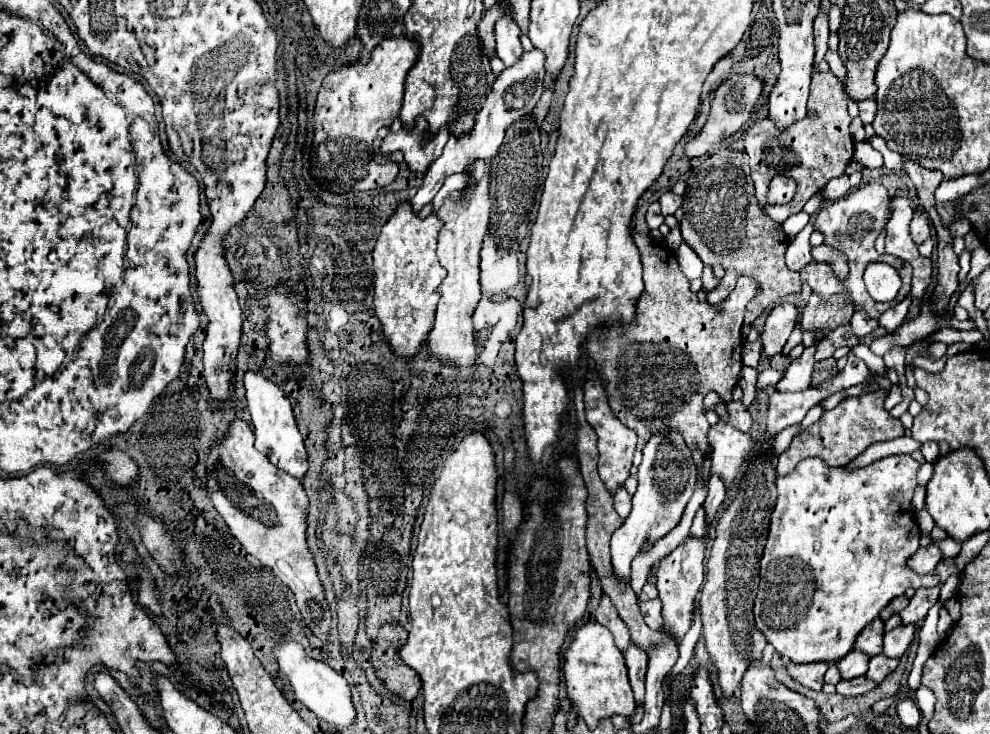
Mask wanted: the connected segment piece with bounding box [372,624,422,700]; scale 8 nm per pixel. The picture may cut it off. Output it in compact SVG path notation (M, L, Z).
M386 624L380 628L376 640L374 640L374 652L372 652L372 664L376 668L378 678L386 684L388 690L400 694L406 700L412 700L418 696L422 688L420 676L408 668L400 658L398 650L406 642L408 632L400 624Z

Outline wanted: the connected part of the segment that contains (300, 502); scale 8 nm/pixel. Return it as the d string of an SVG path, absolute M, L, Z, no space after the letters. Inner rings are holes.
M234 420L232 428L228 430L226 438L218 442L208 454L208 492L214 502L218 514L226 520L232 536L246 548L248 554L258 558L264 566L272 568L274 574L294 592L296 604L306 626L326 644L330 644L330 626L332 626L332 612L324 596L322 582L318 578L318 570L314 564L314 556L306 544L306 528L308 528L308 496L302 488L302 482L292 478L290 474L278 470L274 464L266 460L262 452L254 448L254 432L242 420Z

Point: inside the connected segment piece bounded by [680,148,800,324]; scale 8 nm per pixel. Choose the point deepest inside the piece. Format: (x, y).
(723, 224)

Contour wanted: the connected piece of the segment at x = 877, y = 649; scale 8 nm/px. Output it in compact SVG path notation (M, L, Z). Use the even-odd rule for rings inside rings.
M876 618L874 622L870 622L870 626L866 626L858 640L856 640L856 648L864 650L870 656L876 656L882 652L882 636L884 636L884 620Z

